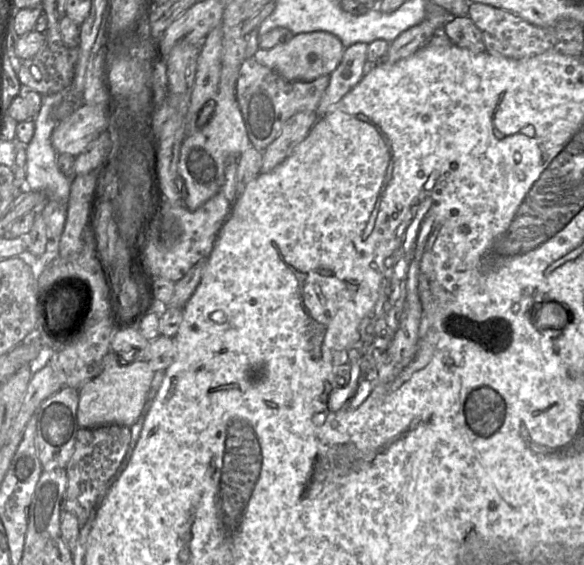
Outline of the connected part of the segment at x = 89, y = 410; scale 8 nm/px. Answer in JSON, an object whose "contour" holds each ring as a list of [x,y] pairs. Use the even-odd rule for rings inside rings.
{"contour":[[[114,352],[103,359],[101,373],[79,389],[77,423],[80,428],[95,428],[108,424],[131,427],[144,407],[154,377],[147,361],[124,362]]]}

